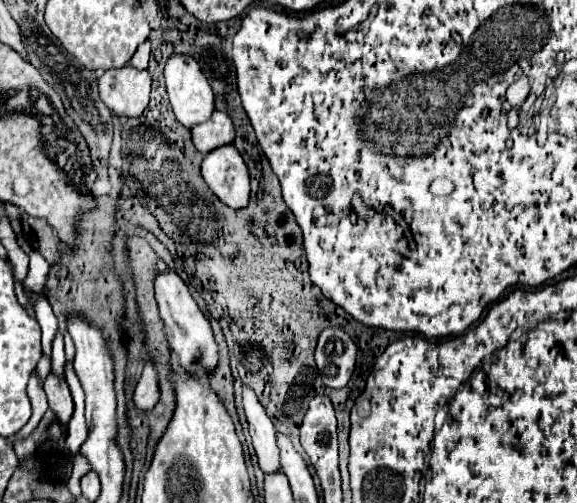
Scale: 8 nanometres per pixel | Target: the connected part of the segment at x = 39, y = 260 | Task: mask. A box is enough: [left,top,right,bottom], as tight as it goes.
[25,250,49,294]

